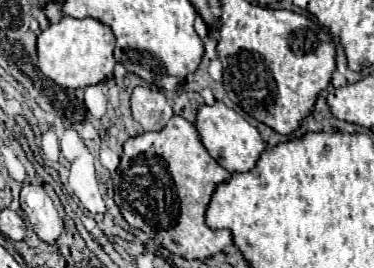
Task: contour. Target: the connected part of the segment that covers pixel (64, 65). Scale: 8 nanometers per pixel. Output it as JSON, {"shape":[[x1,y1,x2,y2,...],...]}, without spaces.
{"shape":[[64,16,60,22,50,24,38,36,38,68,42,74,52,78,62,88,86,88,112,78,114,70,114,34,112,30,94,18,70,18]]}

